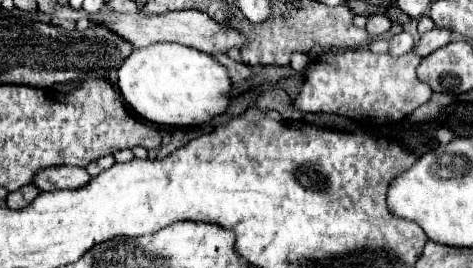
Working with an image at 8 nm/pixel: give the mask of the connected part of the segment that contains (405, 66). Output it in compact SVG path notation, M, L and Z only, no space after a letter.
M368 47L324 53L316 63L308 65L306 79L298 97L292 101L292 107L302 113L334 113L374 125L398 123L424 105L432 95L430 85L416 77L416 67L420 61L422 57L416 53L392 57L376 55Z

